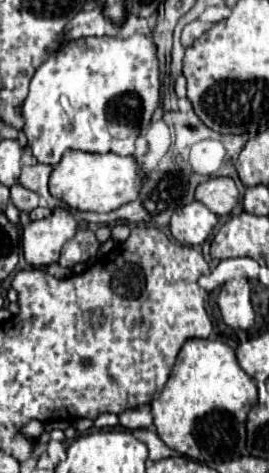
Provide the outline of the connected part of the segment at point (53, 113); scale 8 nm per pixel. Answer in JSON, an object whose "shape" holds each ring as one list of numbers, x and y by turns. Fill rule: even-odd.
{"shape":[[85,37,65,43,35,71,23,103,23,131,33,157,45,165,57,165,67,149,127,157,157,105,159,65,151,37],[125,95,127,101,113,101]]}

